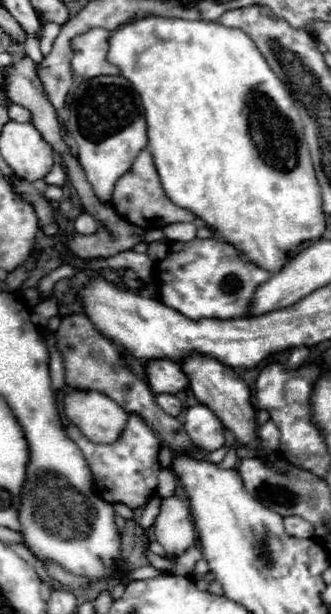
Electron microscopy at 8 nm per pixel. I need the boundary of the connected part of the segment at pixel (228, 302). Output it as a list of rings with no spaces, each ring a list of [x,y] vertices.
[[[192,239],[190,243],[172,243],[164,261],[156,265],[156,281],[160,287],[160,301],[192,321],[198,319],[236,319],[248,313],[248,303],[254,289],[270,279],[270,271],[258,267],[256,263],[244,261],[240,251],[220,239]]]

